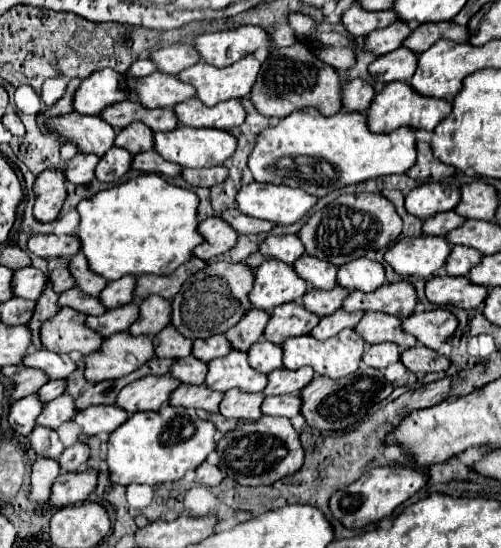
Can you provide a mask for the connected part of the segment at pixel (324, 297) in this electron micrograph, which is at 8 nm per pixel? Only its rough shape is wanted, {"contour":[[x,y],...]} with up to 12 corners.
{"contour":[[310,289],[302,305],[318,317],[340,309],[348,291]]}

